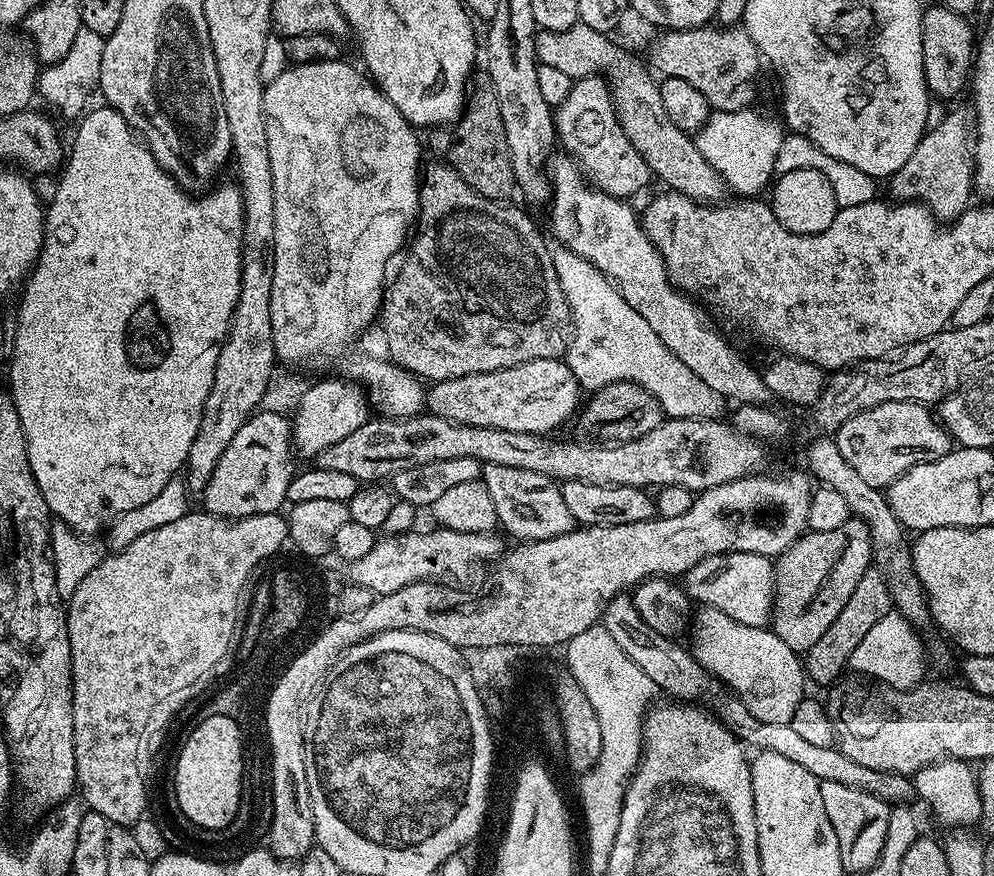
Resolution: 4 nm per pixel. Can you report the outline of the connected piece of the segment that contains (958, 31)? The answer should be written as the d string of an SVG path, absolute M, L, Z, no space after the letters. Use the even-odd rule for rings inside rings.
M940 3L924 8L922 18L922 62L929 93L937 100L952 102L960 91L967 89L974 67L978 47L977 33L972 33L972 24L963 12L955 12Z

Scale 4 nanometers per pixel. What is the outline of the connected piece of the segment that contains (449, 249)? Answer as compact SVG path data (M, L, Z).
M441 162L432 164L423 169L420 181L420 215L414 225L414 235L407 249L408 261L400 268L396 281L389 283L384 290L384 300L380 303L378 325L384 331L384 344L388 347L387 359L400 365L401 368L412 373L413 376L424 382L437 380L453 380L479 372L493 372L499 368L518 366L522 362L534 362L542 358L551 360L563 357L566 351L566 333L570 328L570 315L566 296L559 285L555 264L552 261L553 253L544 241L542 233L536 229L536 224L520 208L515 208L515 203L501 202L482 198L465 180L453 170L451 164Z

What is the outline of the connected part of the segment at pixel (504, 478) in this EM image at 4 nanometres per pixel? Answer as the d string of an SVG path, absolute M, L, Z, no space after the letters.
M486 464L482 468L482 479L494 502L499 527L505 528L510 535L517 536L517 541L558 538L577 527L574 514L570 514L560 493L560 484L552 477L514 466Z

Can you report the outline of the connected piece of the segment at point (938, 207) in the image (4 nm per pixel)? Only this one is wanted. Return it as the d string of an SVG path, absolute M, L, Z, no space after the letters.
M957 103L935 130L925 132L914 154L887 181L896 202L915 202L929 208L941 222L956 220L974 196L976 173L976 113L967 103Z

